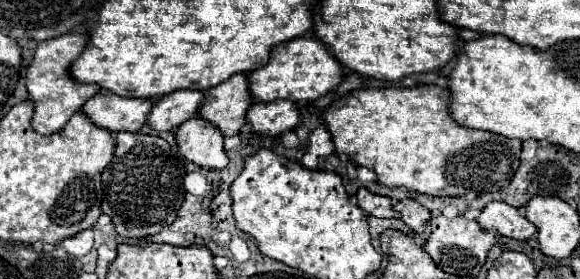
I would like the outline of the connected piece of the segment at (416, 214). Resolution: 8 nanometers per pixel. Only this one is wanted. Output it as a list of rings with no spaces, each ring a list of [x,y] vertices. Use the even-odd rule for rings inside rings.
[[[412,198],[400,200],[394,208],[402,214],[402,220],[404,220],[416,234],[422,234],[422,232],[428,228],[430,210],[424,208],[422,204],[418,204],[416,200],[412,200]]]

